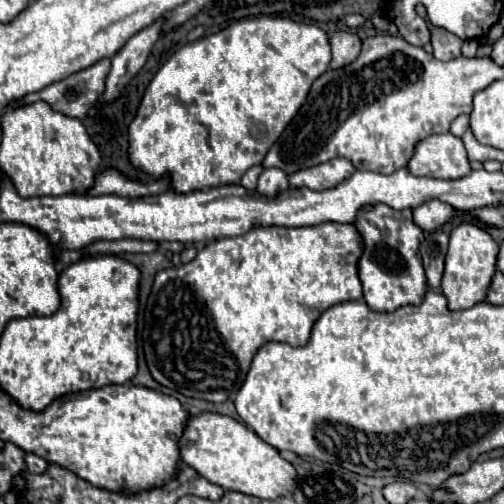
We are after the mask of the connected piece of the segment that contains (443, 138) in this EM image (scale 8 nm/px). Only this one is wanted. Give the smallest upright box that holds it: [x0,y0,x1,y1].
[407,134,471,180]

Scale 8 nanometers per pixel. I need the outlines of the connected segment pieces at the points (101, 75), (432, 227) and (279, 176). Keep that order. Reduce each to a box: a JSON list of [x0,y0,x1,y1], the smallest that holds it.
[[17,58,111,120],[413,198,457,232],[257,168,289,198]]

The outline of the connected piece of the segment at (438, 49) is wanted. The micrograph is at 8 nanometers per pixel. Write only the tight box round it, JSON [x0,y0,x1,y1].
[431,26,463,60]

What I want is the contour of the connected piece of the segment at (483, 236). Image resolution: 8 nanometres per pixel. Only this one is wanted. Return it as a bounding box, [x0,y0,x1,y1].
[441,222,499,310]

